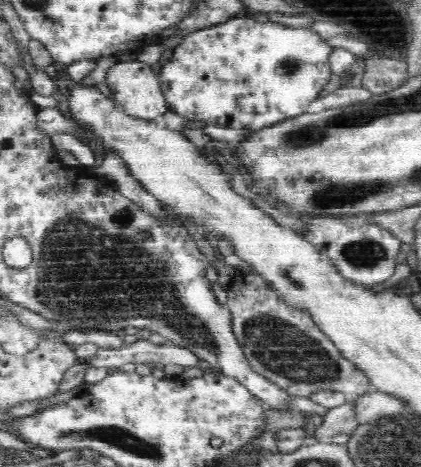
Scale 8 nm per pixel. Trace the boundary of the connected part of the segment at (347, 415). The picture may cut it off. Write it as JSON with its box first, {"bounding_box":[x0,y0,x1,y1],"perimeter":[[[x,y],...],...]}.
{"bounding_box":[305,401,357,443],"perimeter":[[[347,401],[346,404],[328,409],[324,422],[316,428],[315,437],[307,437],[305,443],[316,441],[330,441],[334,436],[344,433],[352,434],[357,429],[355,402]]]}

